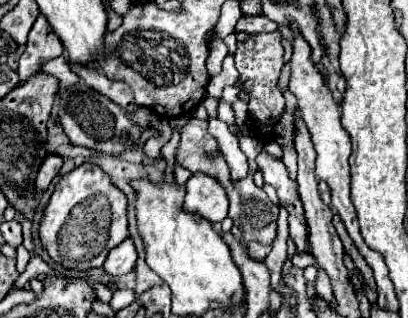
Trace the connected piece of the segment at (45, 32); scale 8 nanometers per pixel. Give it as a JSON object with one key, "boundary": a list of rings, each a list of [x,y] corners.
{"boundary":[[[38,16],[38,20],[34,22],[34,26],[28,34],[26,50],[18,60],[18,76],[20,76],[18,86],[22,86],[32,74],[40,72],[44,62],[48,62],[60,54],[62,54],[60,40],[56,40],[56,36],[52,36],[52,28],[48,28],[48,22],[44,20],[44,16]]]}

